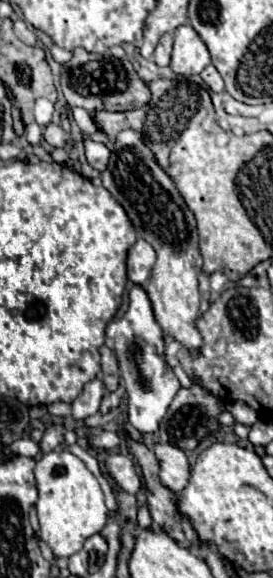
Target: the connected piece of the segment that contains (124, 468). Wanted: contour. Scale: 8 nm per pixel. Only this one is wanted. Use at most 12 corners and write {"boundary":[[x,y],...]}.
{"boundary":[[109,453],[105,467],[109,477],[135,495],[141,479],[129,457]]}

